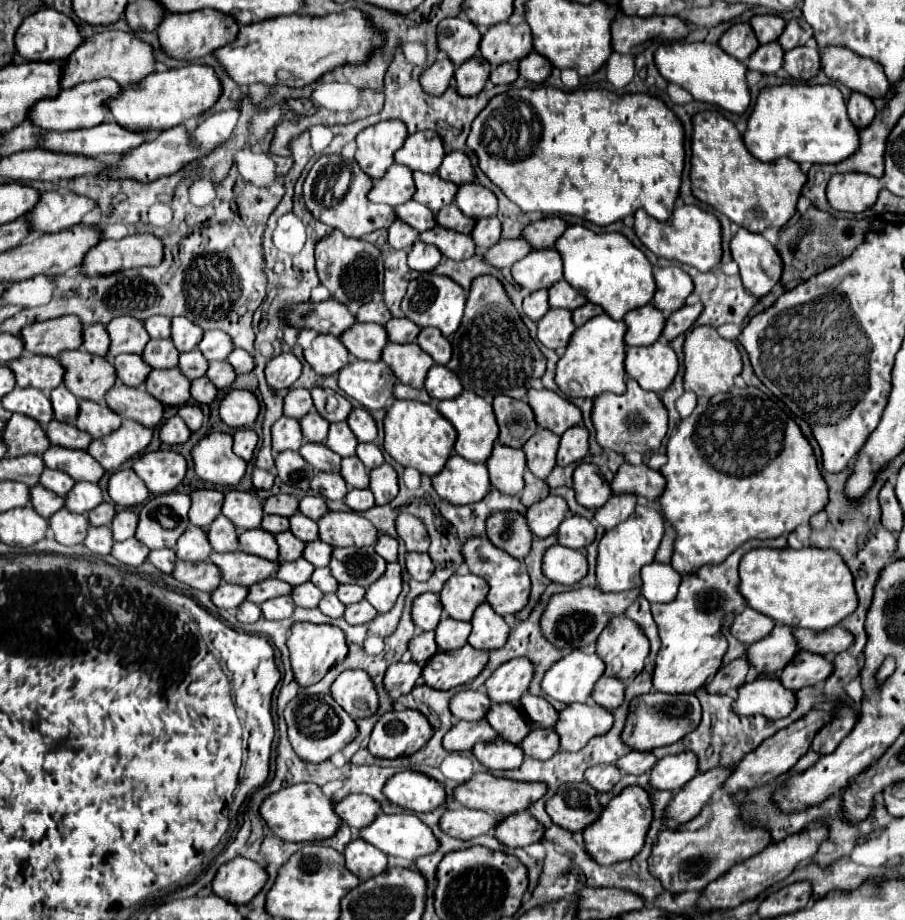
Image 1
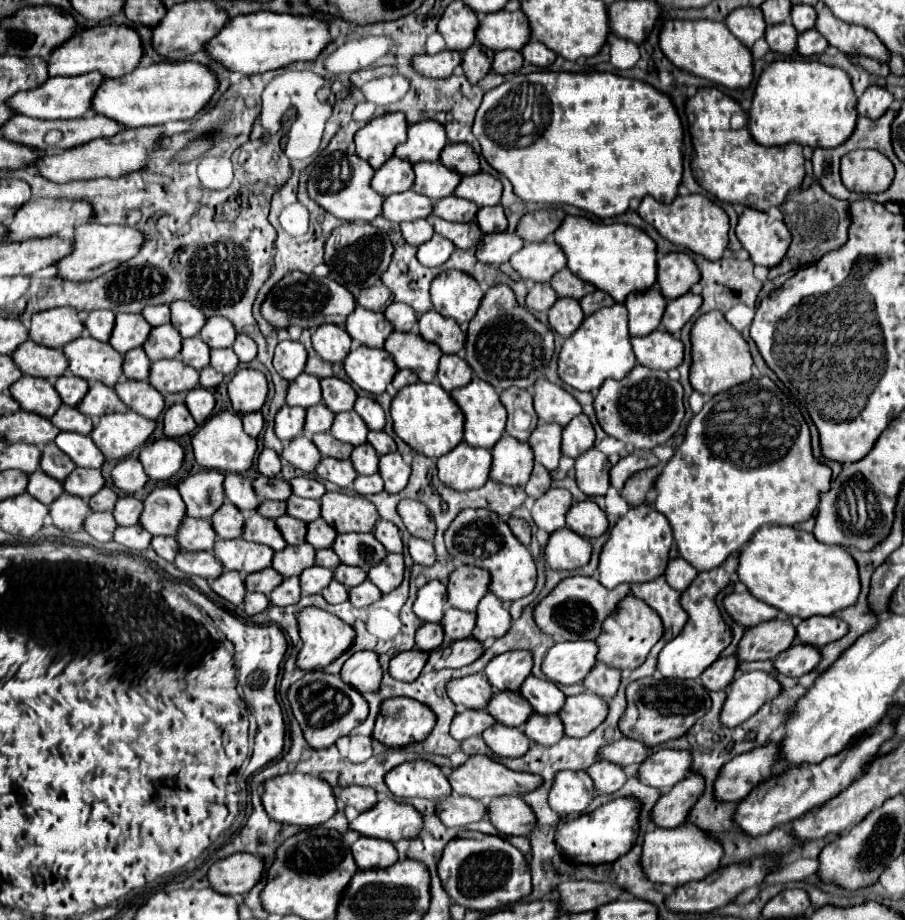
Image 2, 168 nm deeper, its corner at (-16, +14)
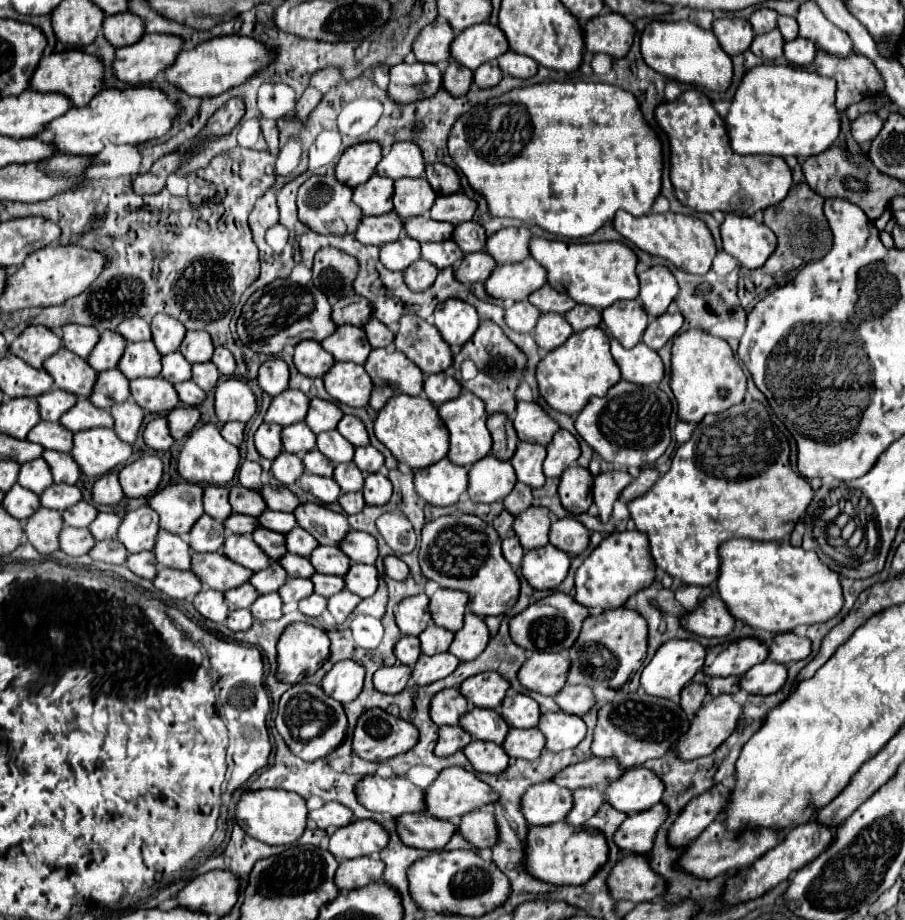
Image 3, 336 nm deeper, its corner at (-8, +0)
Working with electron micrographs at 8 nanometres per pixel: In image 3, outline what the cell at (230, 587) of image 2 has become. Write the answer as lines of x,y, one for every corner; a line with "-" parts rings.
208,588
202,590
196,598
194,598
194,608
208,620
212,622
224,622
228,618
228,604
224,602
224,594

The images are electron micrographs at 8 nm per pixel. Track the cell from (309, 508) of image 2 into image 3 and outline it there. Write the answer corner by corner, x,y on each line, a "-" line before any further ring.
266,510
266,512
258,518
258,522
260,522
260,526
262,526
262,528
274,530
274,532
282,532
282,534
288,534
288,530
296,528
294,514
288,514
288,512
274,512
274,510

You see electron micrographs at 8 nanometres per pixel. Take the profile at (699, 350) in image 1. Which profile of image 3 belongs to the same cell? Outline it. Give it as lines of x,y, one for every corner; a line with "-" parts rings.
692,328
678,334
674,340
670,388
678,402
680,420
696,424
706,414
718,414
734,404
740,404
746,392
746,376
726,340
700,328

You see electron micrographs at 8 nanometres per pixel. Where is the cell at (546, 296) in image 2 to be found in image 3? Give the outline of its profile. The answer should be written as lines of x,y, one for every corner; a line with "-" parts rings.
516,302
510,310
506,310
506,324
516,330
516,332
532,332
536,322
538,322
540,310
536,310
536,306
524,302

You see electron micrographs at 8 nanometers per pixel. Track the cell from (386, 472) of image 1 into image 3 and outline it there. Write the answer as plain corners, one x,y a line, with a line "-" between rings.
374,472
374,474
366,476
366,484
364,484
362,492
364,492
366,504
384,506
384,502
388,502
392,496
392,482
384,474

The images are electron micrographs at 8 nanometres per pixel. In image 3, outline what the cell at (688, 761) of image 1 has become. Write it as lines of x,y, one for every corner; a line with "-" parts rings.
638,766
626,770
616,782
604,790
606,802
622,812
642,812
662,800
666,786
648,768

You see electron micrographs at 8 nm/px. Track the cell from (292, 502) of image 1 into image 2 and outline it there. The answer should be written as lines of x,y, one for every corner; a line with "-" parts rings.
258,476
252,480
252,488
260,500
288,500
292,490
282,478
266,478

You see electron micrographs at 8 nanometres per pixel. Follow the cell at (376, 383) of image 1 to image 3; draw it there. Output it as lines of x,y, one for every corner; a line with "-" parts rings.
336,362
328,370
328,374
324,376
324,384
326,384
328,394
334,400
338,400
342,404
348,404
352,408
364,408
364,406
368,406
368,394
372,394
372,386
374,386
372,380
368,378
364,366
356,366
354,362

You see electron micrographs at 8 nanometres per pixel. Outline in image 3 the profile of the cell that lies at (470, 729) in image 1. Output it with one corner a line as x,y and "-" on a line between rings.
440,726
440,738
434,748
436,756
452,756
454,752
462,750
472,736
462,726

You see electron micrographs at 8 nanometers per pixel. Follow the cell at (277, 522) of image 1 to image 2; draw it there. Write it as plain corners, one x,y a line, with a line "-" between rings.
264,500
262,504
258,504
258,508
256,508
256,512
260,514
260,516
264,516
264,514
286,514
286,508
284,508
284,502
268,502
268,500

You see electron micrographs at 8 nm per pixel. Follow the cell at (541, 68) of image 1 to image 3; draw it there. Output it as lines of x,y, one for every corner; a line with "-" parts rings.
508,50
506,54
502,54
498,58
498,64
502,68
504,74
510,74
514,78
532,78
536,74
536,62
528,56
522,56
522,54
516,54
512,50

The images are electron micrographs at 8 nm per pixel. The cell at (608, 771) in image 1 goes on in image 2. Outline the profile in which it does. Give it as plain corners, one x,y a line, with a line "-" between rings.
594,762
586,772
594,782
596,794
614,794
626,782
624,770
616,768
616,764
608,764
608,762

